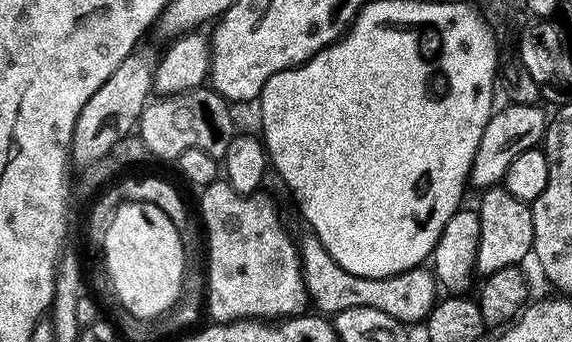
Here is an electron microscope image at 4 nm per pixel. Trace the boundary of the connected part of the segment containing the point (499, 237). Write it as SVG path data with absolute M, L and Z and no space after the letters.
M503 185L487 188L478 206L480 217L480 236L476 250L476 271L481 276L498 273L498 269L523 264L523 259L533 254L534 221L532 208L514 197Z

